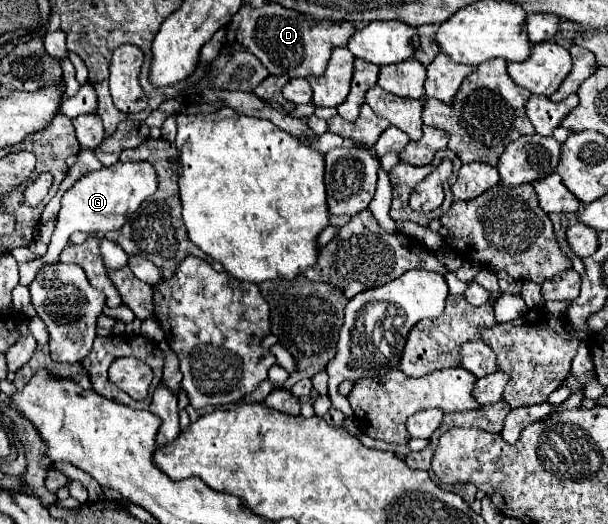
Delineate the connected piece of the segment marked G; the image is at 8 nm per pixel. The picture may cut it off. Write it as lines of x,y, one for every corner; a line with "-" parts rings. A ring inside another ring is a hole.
118,161
112,167
102,167
100,171
78,179
62,197
58,225
51,236
46,255
40,259
32,259
30,263
26,261
26,263
18,265
20,267
20,283
30,285
42,267
56,263
58,255
66,247
72,233
76,233
76,231
108,233
108,231
120,229
128,221
130,213
134,213
146,197
154,195
156,189
158,189
156,169
148,161
130,161
130,163

